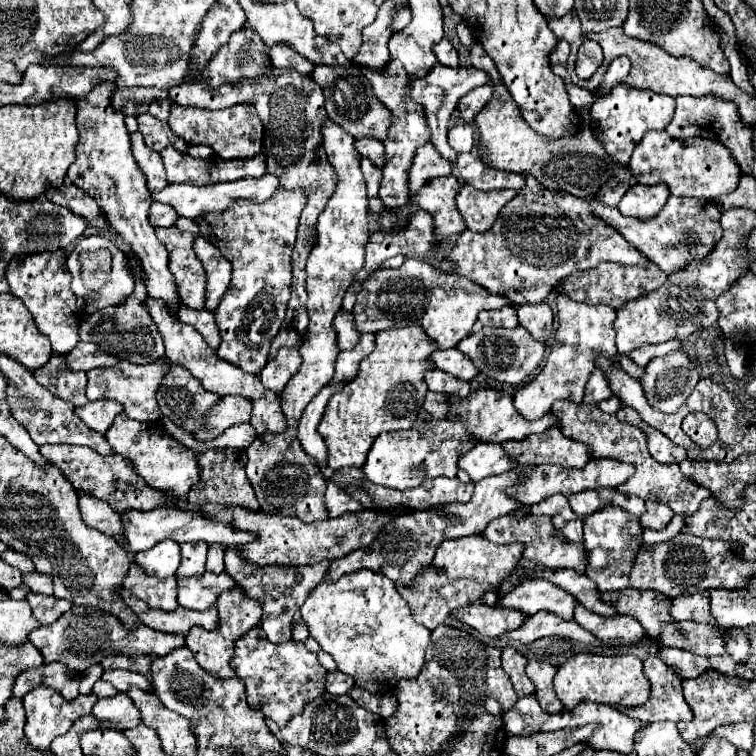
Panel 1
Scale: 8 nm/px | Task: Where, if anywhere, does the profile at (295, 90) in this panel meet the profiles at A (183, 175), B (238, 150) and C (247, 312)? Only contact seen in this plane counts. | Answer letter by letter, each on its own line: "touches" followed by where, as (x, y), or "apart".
A: touches (264, 162)
B: touches (227, 107)
C: touches (294, 190)

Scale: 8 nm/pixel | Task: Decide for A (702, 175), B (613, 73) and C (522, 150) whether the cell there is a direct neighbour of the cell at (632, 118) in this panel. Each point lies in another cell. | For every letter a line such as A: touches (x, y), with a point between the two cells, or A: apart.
A: touches (641, 139)
B: touches (608, 92)
C: touches (607, 152)

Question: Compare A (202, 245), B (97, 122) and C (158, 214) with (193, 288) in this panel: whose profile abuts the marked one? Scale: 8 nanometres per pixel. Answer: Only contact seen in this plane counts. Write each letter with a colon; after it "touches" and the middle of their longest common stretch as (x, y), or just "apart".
A: touches (203, 268)
B: touches (168, 264)
C: touches (165, 227)

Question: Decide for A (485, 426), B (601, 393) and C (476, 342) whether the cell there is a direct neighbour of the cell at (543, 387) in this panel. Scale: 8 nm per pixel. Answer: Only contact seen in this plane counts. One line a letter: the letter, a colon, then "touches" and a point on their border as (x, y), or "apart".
A: touches (522, 414)
B: touches (587, 383)
C: touches (537, 369)

